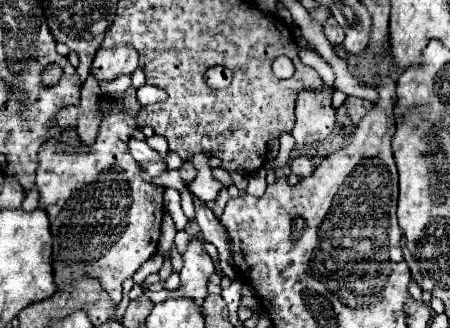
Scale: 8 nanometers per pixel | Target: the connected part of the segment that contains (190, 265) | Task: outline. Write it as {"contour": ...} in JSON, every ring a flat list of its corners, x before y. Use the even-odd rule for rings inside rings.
{"contour":[[194,236,190,240,184,258,184,268,180,270,180,288,174,291,162,289,161,291,147,290,145,295,156,304,163,302,169,297,173,298,192,298,196,302,198,310,202,312,204,298,208,296,208,278,214,274,214,264,212,258,204,252,204,240,200,236]]}

